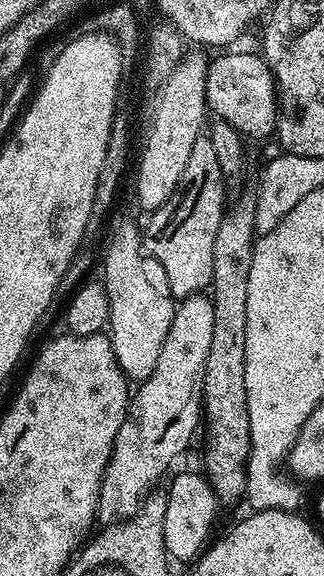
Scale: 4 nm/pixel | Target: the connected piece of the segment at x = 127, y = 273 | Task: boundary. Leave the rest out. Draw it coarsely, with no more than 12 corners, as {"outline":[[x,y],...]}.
{"outline":[[122,224],[102,276],[127,380],[152,374],[172,326],[168,274]]}

